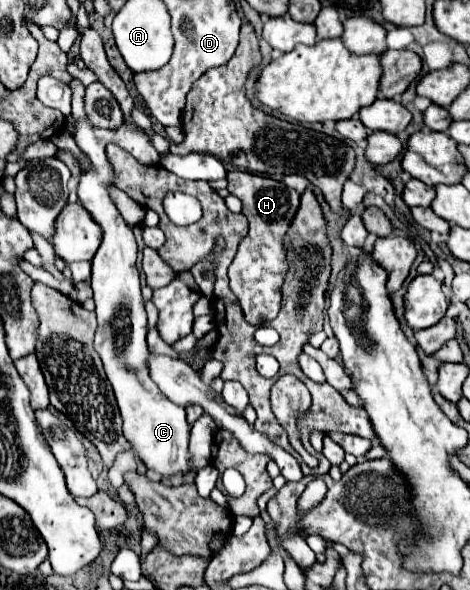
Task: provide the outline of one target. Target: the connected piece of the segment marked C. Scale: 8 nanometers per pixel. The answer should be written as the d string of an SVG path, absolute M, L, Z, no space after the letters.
M77 78L69 86L73 88L73 118L77 118L75 142L87 154L92 165L90 170L82 172L80 176L77 187L78 202L91 212L91 216L103 228L103 242L93 258L93 276L91 276L93 300L97 304L95 314L99 322L99 328L95 332L95 350L101 356L107 380L113 386L123 418L123 434L129 440L135 456L141 458L147 468L159 472L161 476L171 476L177 472L185 474L191 468L187 450L189 424L185 420L185 408L173 404L149 376L147 368L149 348L145 340L147 316L141 298L139 270L135 266L137 242L131 228L125 224L125 220L121 218L109 196L107 186L113 184L113 170L105 158L105 146L110 142L115 143L145 165L158 163L159 154L151 143L150 133L141 130L133 122L123 122L121 128L117 130L101 130L91 126L89 120L85 120L83 110L85 86Z

